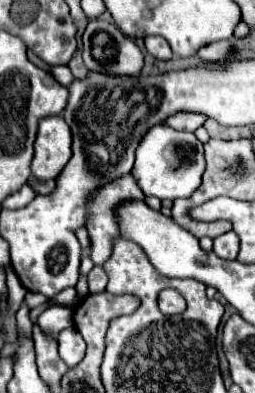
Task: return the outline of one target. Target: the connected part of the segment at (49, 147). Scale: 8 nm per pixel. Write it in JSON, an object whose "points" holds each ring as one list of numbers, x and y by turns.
{"points":[[60,115,44,117,38,127,38,137,34,143,32,175,40,181,56,179,64,165,68,163,72,151,72,133]]}

